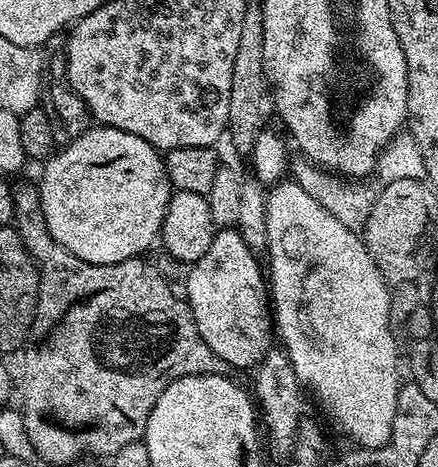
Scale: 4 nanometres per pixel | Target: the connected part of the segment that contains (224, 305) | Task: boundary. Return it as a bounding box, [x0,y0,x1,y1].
[185,230,272,369]

